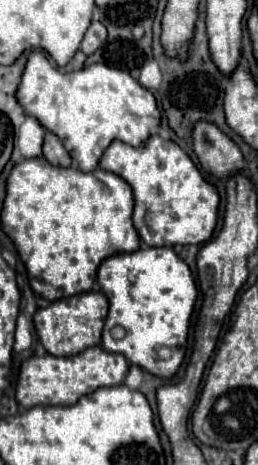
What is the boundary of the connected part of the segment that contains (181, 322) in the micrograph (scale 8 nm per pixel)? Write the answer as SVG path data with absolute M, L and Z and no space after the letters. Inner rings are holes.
M143 246L135 252L121 252L105 258L97 270L97 284L109 300L101 346L107 352L123 354L129 362L155 376L171 378L185 358L189 320L197 300L197 288L189 266L169 246ZM115 324L125 328L121 340L109 334ZM161 348L169 348L171 354L167 358L159 356Z

